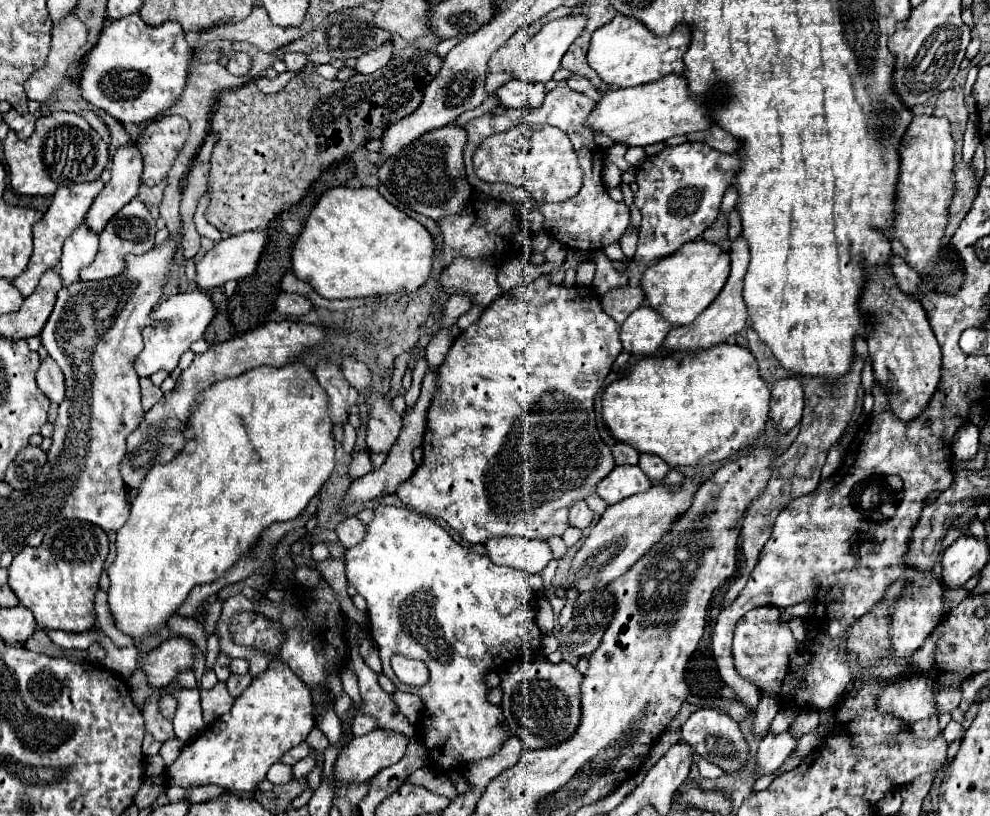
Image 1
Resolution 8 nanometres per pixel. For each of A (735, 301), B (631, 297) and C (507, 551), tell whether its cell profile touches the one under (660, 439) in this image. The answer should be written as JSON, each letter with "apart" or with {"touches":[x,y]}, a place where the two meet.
{"A":{"touches":[700,351]},"B":"apart","C":"apart"}

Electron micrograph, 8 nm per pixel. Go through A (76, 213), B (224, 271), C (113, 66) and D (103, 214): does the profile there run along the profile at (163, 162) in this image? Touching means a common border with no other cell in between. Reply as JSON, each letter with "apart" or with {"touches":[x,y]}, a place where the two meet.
{"A":"apart","B":"apart","C":{"touches":[153,120]},"D":{"touches":[141,159]}}

